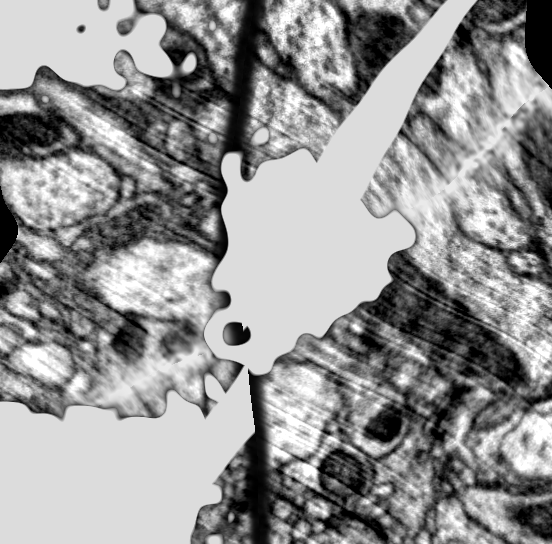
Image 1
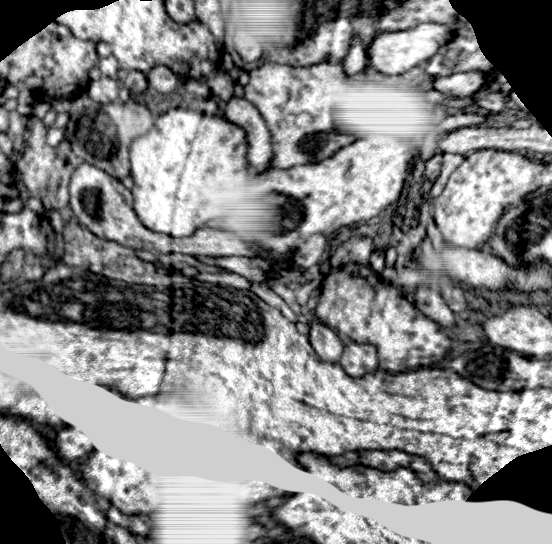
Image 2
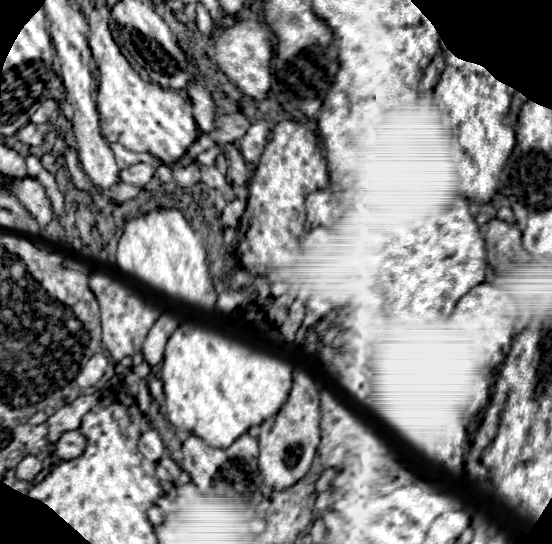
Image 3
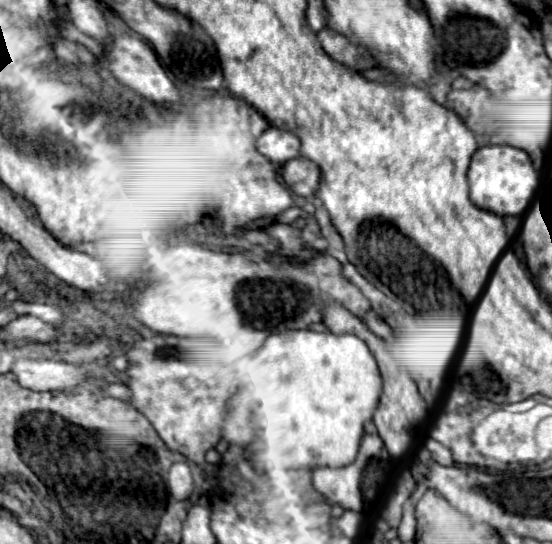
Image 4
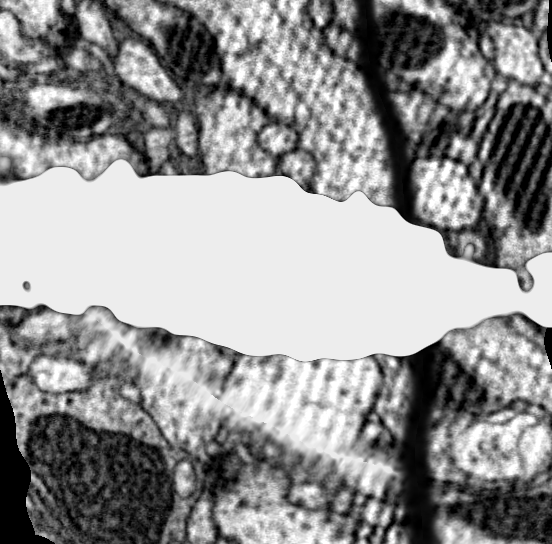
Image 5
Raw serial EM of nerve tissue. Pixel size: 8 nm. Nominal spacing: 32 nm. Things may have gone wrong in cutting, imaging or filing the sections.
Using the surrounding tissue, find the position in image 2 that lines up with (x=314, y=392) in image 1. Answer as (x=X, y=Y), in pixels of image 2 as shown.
(x=164, y=212)

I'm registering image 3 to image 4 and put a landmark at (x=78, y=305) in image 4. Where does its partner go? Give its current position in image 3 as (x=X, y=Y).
(x=80, y=199)

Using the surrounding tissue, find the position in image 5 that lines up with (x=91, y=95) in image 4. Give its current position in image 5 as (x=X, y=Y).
(x=97, y=99)

